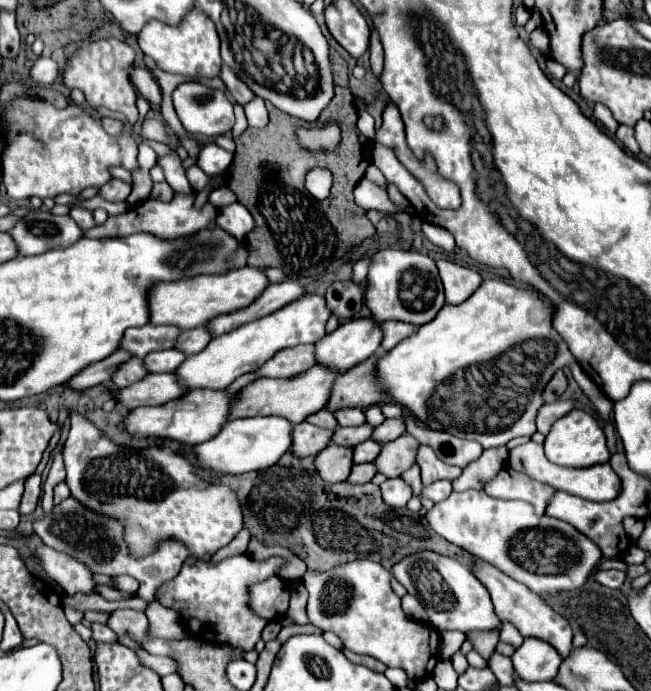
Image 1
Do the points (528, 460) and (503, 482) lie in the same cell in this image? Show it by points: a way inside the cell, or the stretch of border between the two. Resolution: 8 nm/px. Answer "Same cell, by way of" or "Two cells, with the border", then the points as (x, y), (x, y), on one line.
Two cells, with the border (508, 467), (514, 468), (514, 471), (524, 472), (533, 480), (549, 484), (556, 491)

